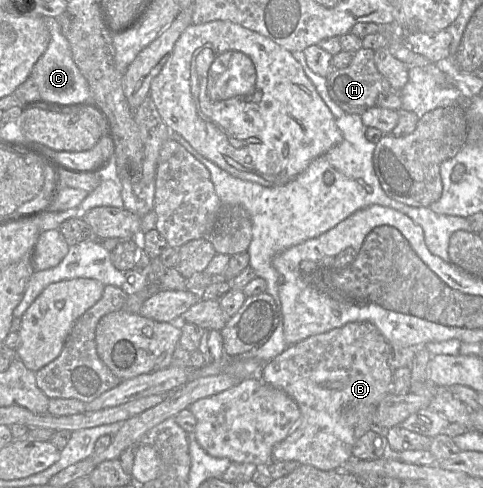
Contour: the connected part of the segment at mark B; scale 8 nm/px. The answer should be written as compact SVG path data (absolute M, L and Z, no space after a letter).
M350 322L290 345L281 354L264 363L259 378L290 396L301 412L296 427L274 446L272 462L297 461L322 471L341 470L341 466L353 456L355 443L371 430L377 406L391 392L394 370L388 364L388 356L389 343L375 325L370 322Z

